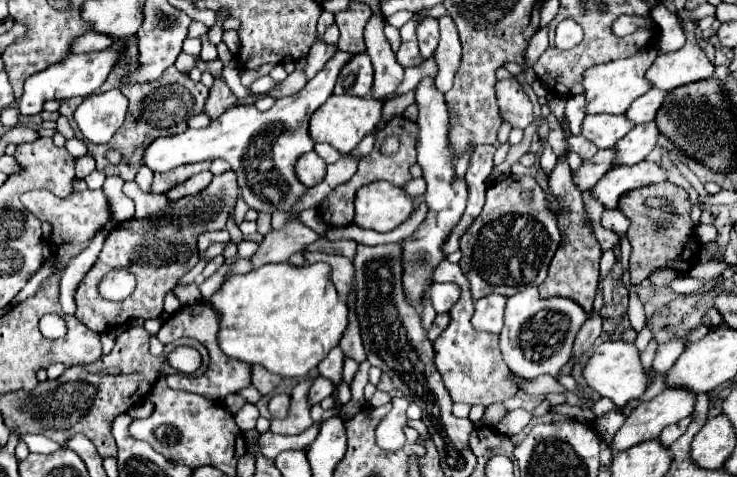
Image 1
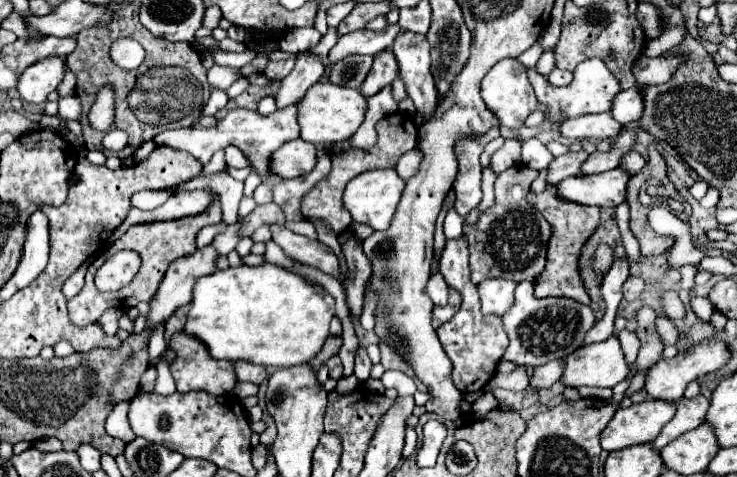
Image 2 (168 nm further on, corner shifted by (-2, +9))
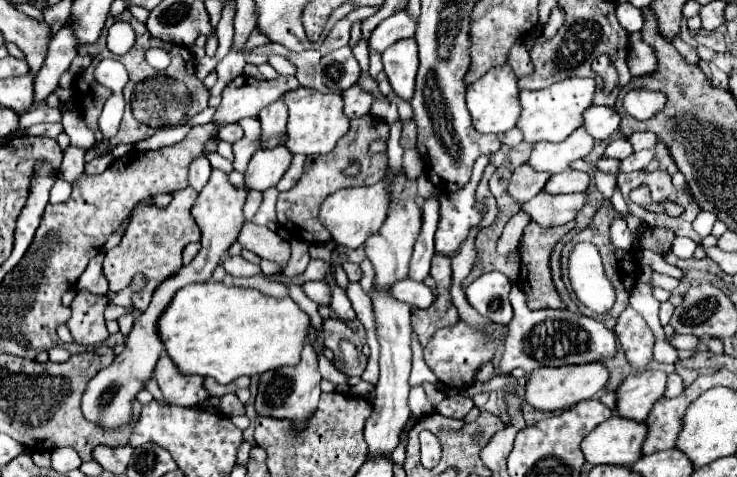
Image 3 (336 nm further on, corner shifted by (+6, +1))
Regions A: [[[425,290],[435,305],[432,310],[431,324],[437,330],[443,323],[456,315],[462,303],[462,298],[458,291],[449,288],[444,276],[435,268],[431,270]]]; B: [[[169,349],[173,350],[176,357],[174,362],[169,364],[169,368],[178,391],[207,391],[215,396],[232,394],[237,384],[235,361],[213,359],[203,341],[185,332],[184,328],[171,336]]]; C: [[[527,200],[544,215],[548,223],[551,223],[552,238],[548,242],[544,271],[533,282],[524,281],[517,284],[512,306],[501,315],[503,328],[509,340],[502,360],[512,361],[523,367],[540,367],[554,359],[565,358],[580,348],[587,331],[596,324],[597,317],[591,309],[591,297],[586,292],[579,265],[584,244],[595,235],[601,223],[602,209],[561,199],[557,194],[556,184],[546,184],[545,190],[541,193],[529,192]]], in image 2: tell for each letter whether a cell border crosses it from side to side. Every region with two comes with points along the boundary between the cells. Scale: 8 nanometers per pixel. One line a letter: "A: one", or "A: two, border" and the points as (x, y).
A: two, border (449, 288), (447, 302), (444, 305), (435, 306)
B: one
C: two, border (533, 281), (533, 293), (538, 297), (568, 296), (590, 306)

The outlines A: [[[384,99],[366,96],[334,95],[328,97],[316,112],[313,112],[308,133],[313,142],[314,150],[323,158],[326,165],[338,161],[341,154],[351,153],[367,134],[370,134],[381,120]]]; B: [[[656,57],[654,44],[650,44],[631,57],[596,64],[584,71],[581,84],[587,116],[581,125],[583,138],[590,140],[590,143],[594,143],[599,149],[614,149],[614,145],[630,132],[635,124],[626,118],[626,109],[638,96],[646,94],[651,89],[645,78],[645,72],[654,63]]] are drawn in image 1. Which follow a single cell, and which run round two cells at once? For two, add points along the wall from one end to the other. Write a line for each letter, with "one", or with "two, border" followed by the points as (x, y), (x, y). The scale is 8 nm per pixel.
A: two, border (315, 144), (327, 142), (340, 154)
B: two, border (624, 114), (596, 113), (587, 115)

